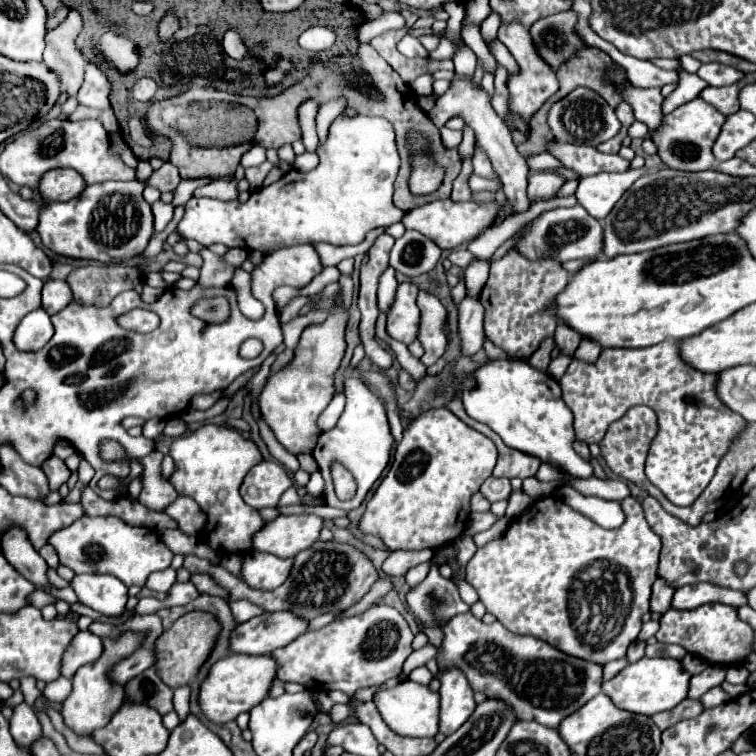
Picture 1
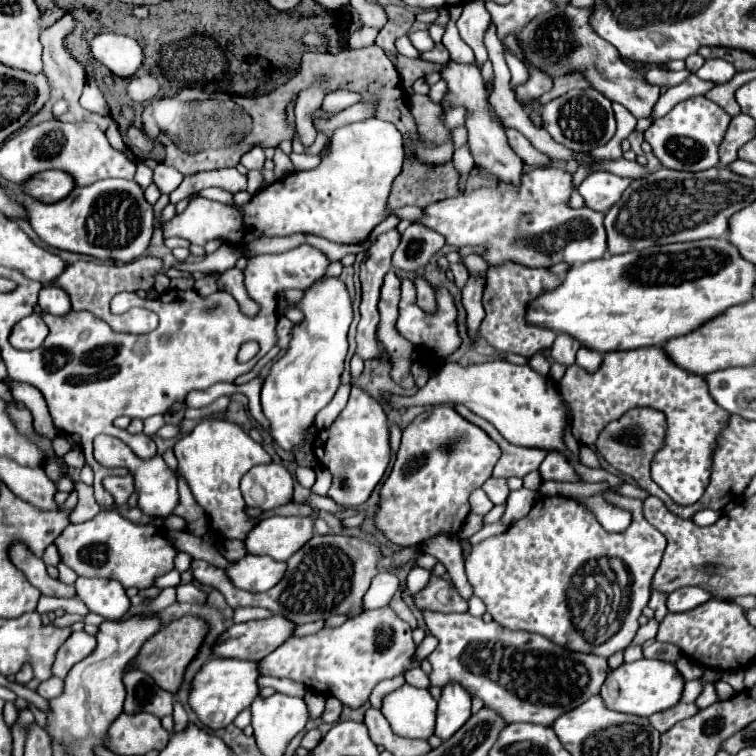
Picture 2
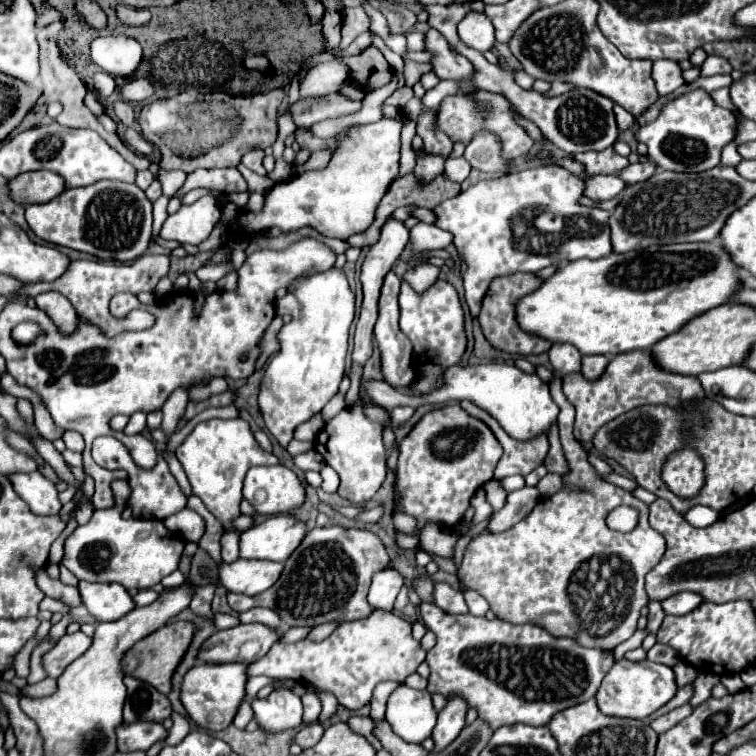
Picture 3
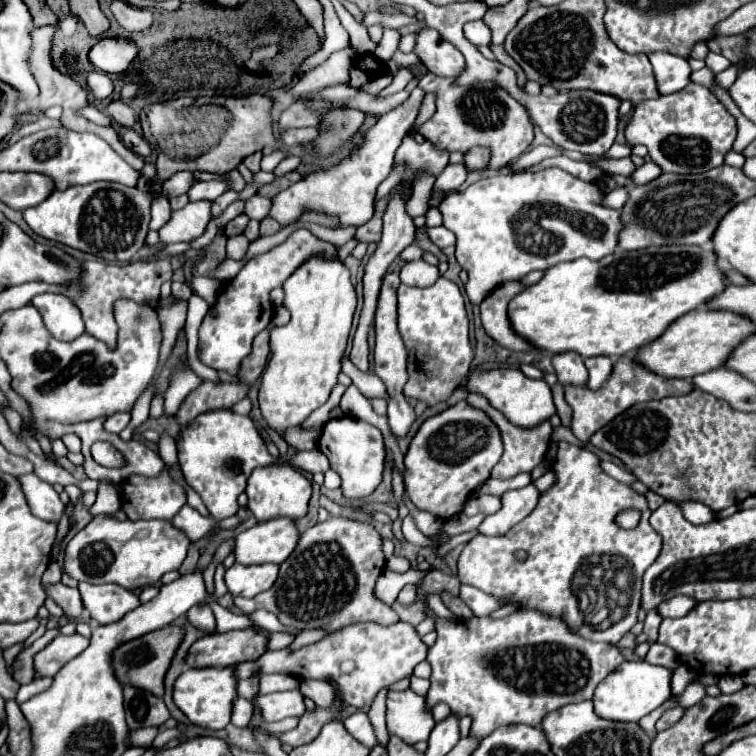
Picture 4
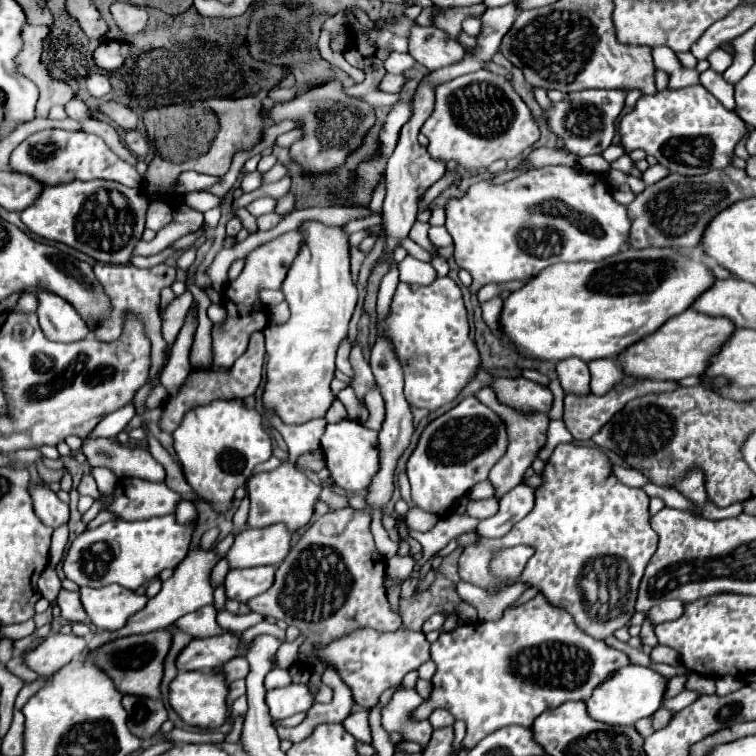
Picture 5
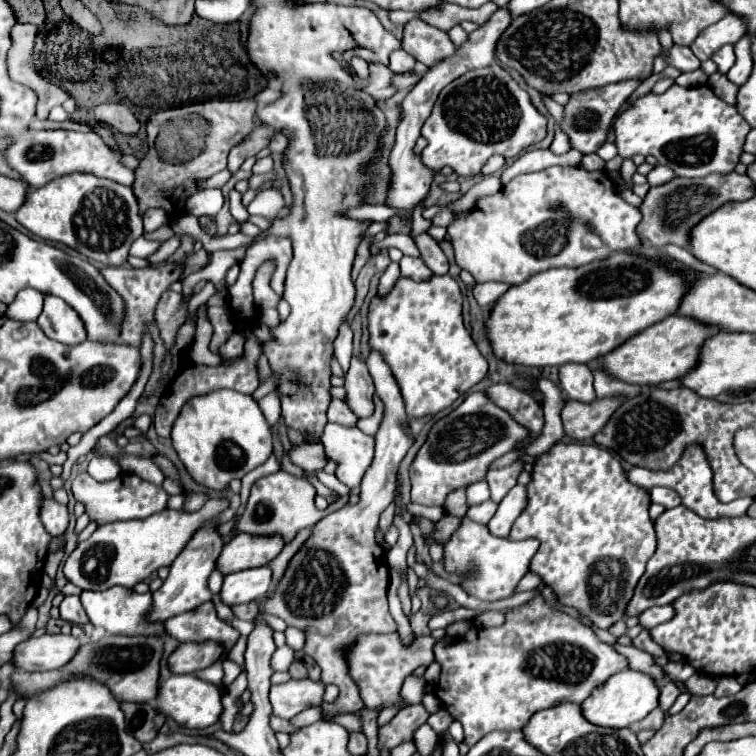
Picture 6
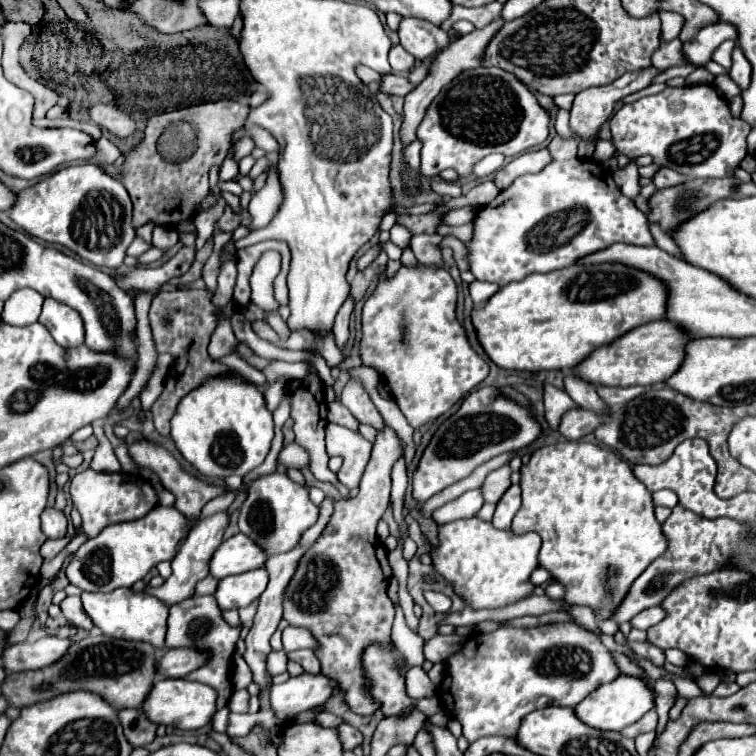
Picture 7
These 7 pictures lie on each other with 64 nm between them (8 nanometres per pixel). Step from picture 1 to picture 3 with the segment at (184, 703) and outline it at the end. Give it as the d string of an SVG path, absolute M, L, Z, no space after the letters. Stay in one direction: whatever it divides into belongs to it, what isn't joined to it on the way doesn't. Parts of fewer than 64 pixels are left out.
M176 712L172 714L172 720L174 720L174 726L172 726L170 732L168 732L166 744L176 746L176 744L180 744L180 740L190 732L190 724L188 724L188 720L186 720L184 716L178 716Z

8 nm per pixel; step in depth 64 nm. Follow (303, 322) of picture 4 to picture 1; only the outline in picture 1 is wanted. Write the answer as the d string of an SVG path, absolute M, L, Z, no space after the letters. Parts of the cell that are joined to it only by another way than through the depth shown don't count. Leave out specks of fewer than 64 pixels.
M338 282L328 284L322 292L310 296L310 302L316 304L328 298L334 302L326 310L328 318L320 324L310 324L304 328L292 360L280 372L268 378L264 392L258 398L260 412L264 420L270 424L270 428L274 430L276 440L292 454L314 450L320 434L316 426L316 418L330 404L334 396L334 374L340 368L340 362L346 350L344 332L348 326L348 308L344 308L342 304L342 286Z

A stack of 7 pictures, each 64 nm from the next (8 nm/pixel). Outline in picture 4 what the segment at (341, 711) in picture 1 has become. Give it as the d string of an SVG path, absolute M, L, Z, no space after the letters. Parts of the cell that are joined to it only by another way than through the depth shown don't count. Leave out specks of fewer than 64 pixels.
M302 680L300 690L304 692L304 696L314 700L316 706L330 706L332 704L332 698L334 698L332 686L328 686L322 680Z

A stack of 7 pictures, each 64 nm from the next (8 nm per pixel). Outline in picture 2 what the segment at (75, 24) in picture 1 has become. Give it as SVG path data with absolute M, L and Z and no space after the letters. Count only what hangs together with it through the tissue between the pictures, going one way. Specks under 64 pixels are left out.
M64 14L56 24L52 24L50 28L44 28L44 30L40 32L40 42L42 42L42 46L44 46L44 54L42 54L44 74L46 74L46 78L48 78L50 86L52 86L52 90L58 90L58 92L62 94L62 98L68 102L68 112L62 114L58 120L62 120L62 122L72 122L72 124L74 124L74 122L96 122L96 124L102 128L102 124L106 124L106 120L104 120L102 116L94 114L94 112L84 110L84 108L78 104L78 98L80 98L80 94L82 94L82 90L84 90L84 84L86 84L86 74L84 74L82 66L66 52L64 42L62 42L64 36L66 36L72 28L74 28L74 18L72 18L72 14Z

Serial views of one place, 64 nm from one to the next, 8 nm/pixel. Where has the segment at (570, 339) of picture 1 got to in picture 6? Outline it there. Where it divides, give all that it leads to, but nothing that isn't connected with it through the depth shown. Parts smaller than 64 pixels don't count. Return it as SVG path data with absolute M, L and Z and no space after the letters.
M564 364L560 366L560 388L566 390L566 396L576 402L594 402L592 370L586 364Z

